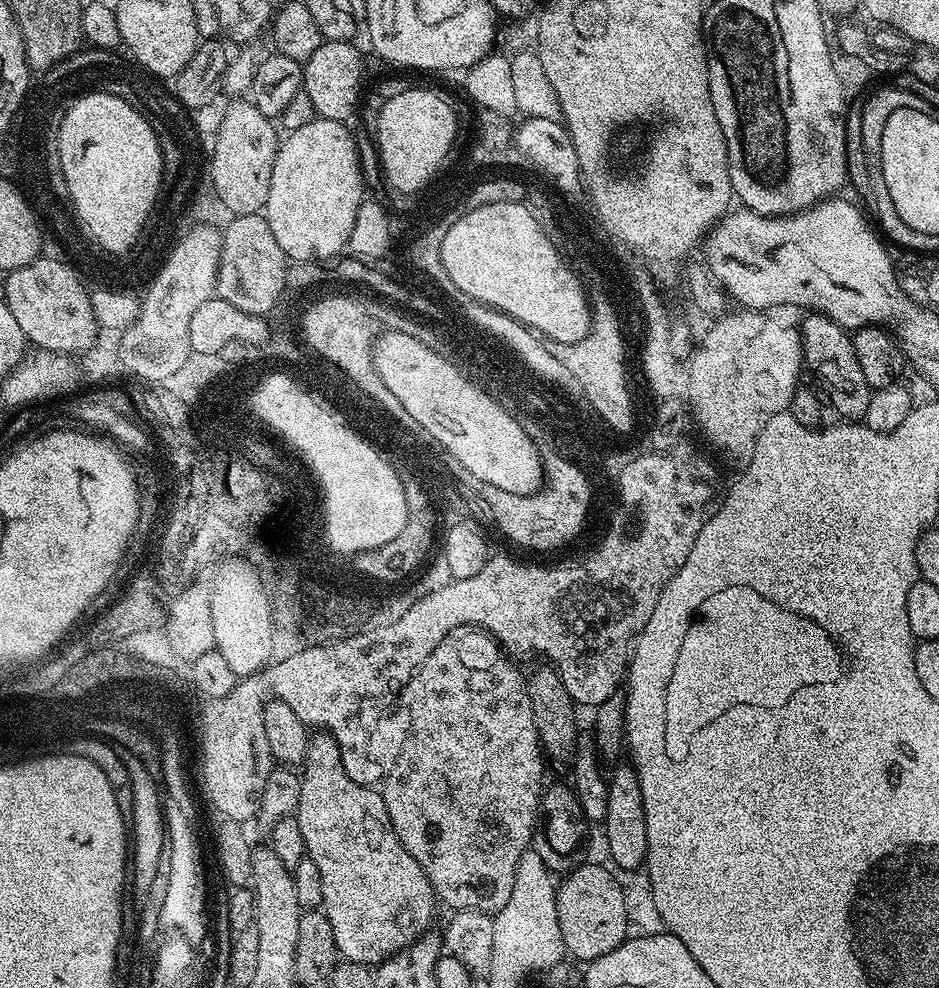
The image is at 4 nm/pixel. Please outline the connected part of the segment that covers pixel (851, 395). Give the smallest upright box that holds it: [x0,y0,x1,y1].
[798,314,874,422]

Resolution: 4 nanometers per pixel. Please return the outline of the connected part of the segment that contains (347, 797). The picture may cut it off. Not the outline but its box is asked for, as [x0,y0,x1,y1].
[295,731,438,966]

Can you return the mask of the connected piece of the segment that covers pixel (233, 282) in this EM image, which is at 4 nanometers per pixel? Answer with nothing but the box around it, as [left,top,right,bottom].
[215,212,289,317]

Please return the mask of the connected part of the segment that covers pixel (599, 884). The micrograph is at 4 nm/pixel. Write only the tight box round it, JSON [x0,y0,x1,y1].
[556,862,629,961]

